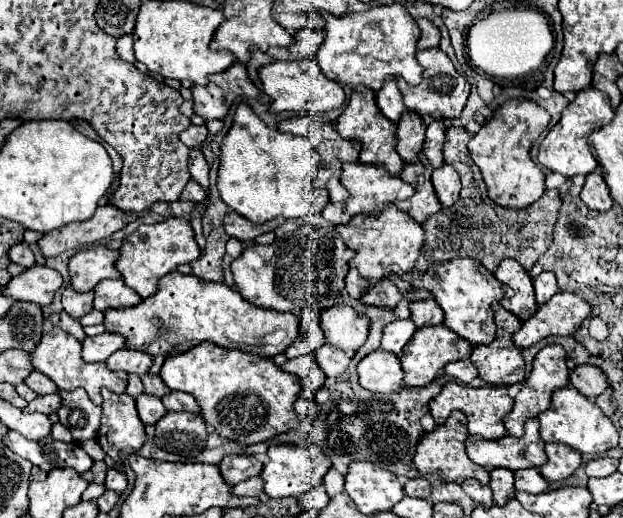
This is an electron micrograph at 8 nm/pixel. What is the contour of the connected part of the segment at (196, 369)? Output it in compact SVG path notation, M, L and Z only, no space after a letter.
M201 342L185 354L165 358L159 376L169 390L191 394L201 406L201 416L217 434L243 446L251 446L297 428L299 418L293 410L293 402L299 394L315 400L317 390L325 382L325 374L321 372L313 354L287 360L281 368L277 368L269 358L259 358L241 350L225 350L211 342Z

